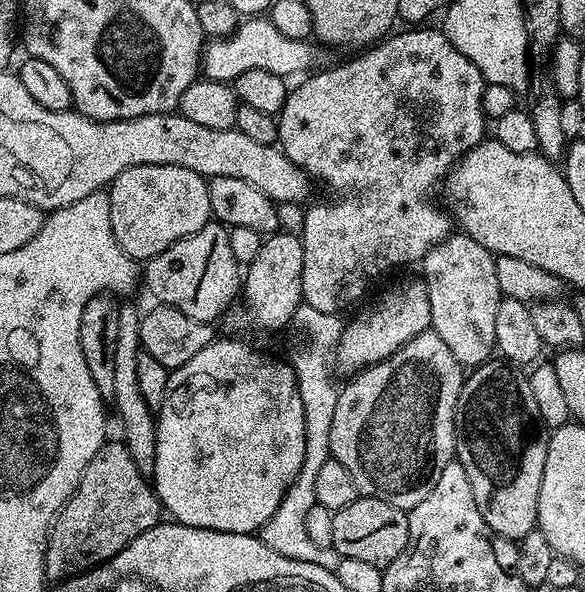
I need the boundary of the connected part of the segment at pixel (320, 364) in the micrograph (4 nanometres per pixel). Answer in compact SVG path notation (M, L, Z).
M302 304L295 312L292 325L303 337L309 338L298 344L291 357L291 365L299 384L299 400L303 400L303 416L305 417L305 455L303 468L299 468L299 476L289 485L289 491L283 496L279 508L275 508L275 516L267 520L267 524L259 532L261 543L271 552L279 552L279 556L287 556L291 560L299 560L307 564L319 564L319 568L336 571L342 558L338 550L332 546L319 548L307 536L307 512L317 505L315 500L315 476L319 468L331 457L329 453L329 423L335 420L335 404L339 393L338 383L333 383L333 374L329 368L333 366L335 356L335 340L340 338L343 329L342 319L335 314L319 312L319 308L311 308Z

